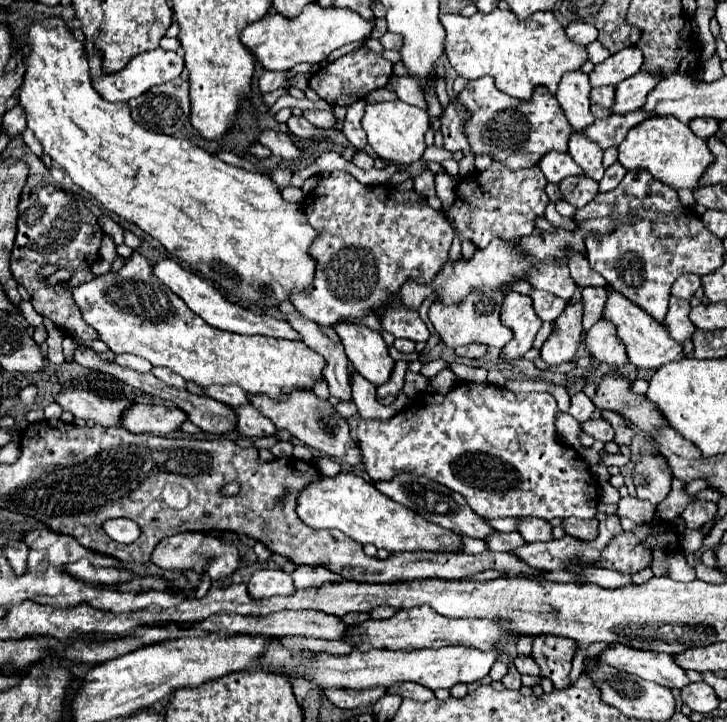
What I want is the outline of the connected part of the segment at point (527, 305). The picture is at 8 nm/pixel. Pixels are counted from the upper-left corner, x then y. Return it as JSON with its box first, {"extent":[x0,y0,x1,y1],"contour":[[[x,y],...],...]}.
{"extent":[500,293,542,359],"contour":[[[508,293],[504,297],[504,303],[502,303],[500,321],[506,327],[512,327],[512,333],[514,333],[512,341],[502,349],[502,353],[510,359],[524,357],[524,353],[532,347],[534,335],[542,327],[542,321],[536,315],[528,295]]]}

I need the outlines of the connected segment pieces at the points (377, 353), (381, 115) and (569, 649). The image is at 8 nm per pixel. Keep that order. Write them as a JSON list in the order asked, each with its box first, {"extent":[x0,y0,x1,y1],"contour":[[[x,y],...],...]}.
[{"extent":[334,323,394,385],"contour":[[[338,323],[334,325],[334,331],[346,349],[346,357],[364,379],[374,385],[388,381],[394,359],[388,355],[380,331],[356,323]]]},{"extent":[362,99,430,165],"contour":[[[400,99],[390,101],[390,103],[374,103],[374,105],[366,105],[366,113],[362,119],[362,127],[368,133],[368,141],[370,147],[374,149],[374,153],[394,165],[410,165],[418,159],[422,159],[422,153],[426,149],[424,143],[424,135],[430,127],[428,123],[428,113],[424,109],[412,107]]]},{"extent":[532,635,578,689],"contour":[[[538,635],[534,639],[532,657],[540,667],[540,677],[550,679],[554,689],[568,689],[572,685],[568,673],[576,647],[578,645],[572,643],[572,639],[554,635]]]}]

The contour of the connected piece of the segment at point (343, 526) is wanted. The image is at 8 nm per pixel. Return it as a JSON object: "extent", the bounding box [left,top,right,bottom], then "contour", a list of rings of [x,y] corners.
{"extent":[296,473,460,553],"contour":[[[320,473],[320,479],[308,483],[298,495],[296,513],[314,529],[338,529],[362,545],[372,543],[388,553],[458,551],[460,547],[458,533],[436,527],[436,523],[428,523],[426,519],[420,519],[420,515],[412,515],[412,511],[400,507],[400,503],[394,503],[386,495],[380,495],[372,483],[366,483],[354,473],[338,473],[336,477],[326,477]]]}

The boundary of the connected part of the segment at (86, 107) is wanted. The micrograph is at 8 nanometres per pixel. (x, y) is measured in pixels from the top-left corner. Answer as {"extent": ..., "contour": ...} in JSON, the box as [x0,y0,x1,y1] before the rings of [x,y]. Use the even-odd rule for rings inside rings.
{"extent":[14,17,316,309],"contour":[[[50,17],[40,23],[20,21],[14,29],[14,37],[22,39],[24,35],[28,37],[30,53],[24,61],[26,73],[18,103],[24,107],[28,127],[44,151],[78,187],[120,219],[138,225],[146,235],[160,241],[170,255],[186,261],[232,301],[244,303],[248,309],[276,309],[280,301],[288,299],[292,287],[310,287],[316,263],[312,263],[308,247],[316,231],[308,227],[300,203],[284,201],[270,177],[226,165],[188,139],[146,131],[132,121],[126,103],[104,101],[90,83],[84,45],[74,39],[60,17]]]}

